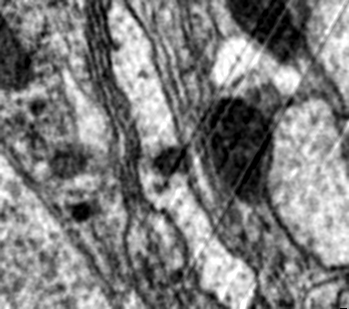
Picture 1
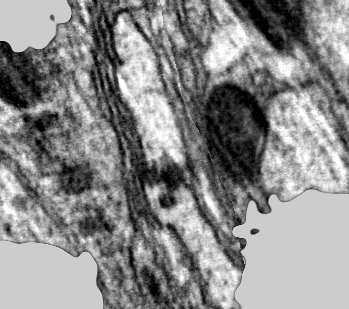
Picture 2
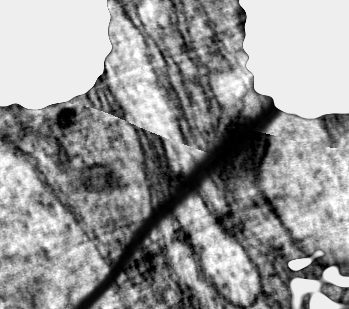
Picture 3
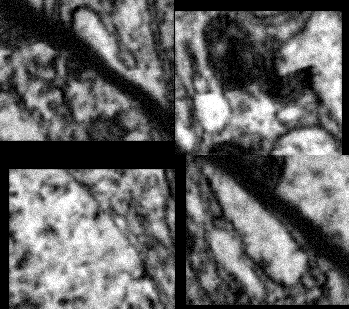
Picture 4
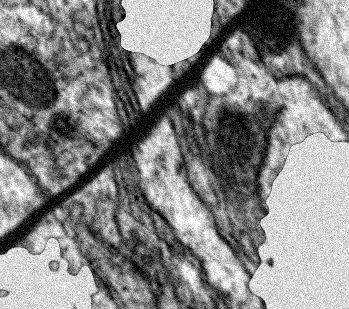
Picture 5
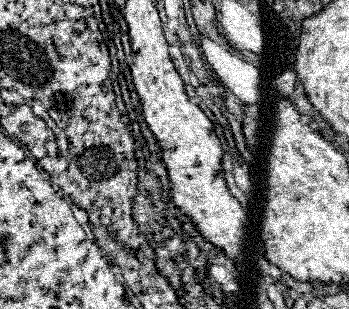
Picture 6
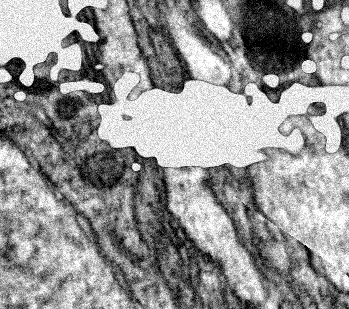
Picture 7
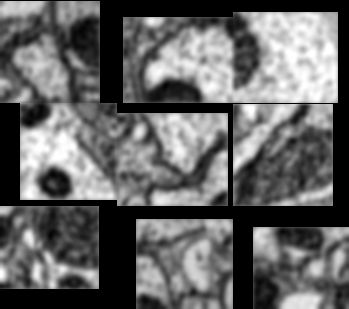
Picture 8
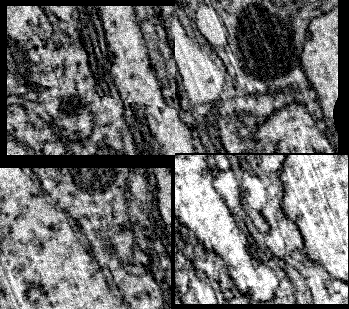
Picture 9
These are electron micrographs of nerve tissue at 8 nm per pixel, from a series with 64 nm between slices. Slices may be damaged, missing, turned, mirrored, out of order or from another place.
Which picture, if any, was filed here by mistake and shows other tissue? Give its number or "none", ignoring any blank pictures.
8

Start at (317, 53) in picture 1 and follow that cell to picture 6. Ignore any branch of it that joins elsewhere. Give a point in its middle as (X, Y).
(331, 57)

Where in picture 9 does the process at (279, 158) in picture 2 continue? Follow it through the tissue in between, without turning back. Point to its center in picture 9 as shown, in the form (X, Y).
(339, 196)

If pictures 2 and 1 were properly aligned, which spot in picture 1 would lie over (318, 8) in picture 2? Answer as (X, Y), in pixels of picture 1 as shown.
(324, 23)

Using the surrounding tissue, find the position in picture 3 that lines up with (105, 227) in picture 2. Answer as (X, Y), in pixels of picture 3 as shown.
(126, 227)

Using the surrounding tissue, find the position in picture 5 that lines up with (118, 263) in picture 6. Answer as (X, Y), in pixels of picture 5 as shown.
(99, 258)

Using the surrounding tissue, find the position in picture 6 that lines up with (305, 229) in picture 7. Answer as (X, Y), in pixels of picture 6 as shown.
(298, 237)

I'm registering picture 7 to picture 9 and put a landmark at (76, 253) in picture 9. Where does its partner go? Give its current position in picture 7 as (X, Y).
(84, 247)

